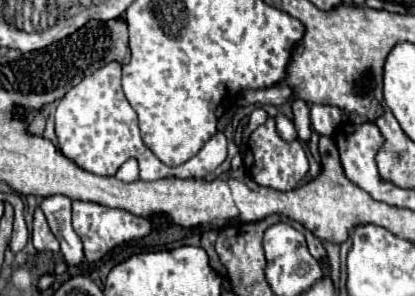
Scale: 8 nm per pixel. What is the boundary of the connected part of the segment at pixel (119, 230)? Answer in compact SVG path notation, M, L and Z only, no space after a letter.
M73 200L73 230L79 234L83 242L83 252L89 262L101 260L111 248L115 248L121 242L129 242L135 238L143 238L145 234L151 232L151 224L145 222L145 218L133 216L127 210L119 208L109 208L101 206L95 202L83 202L83 200Z

